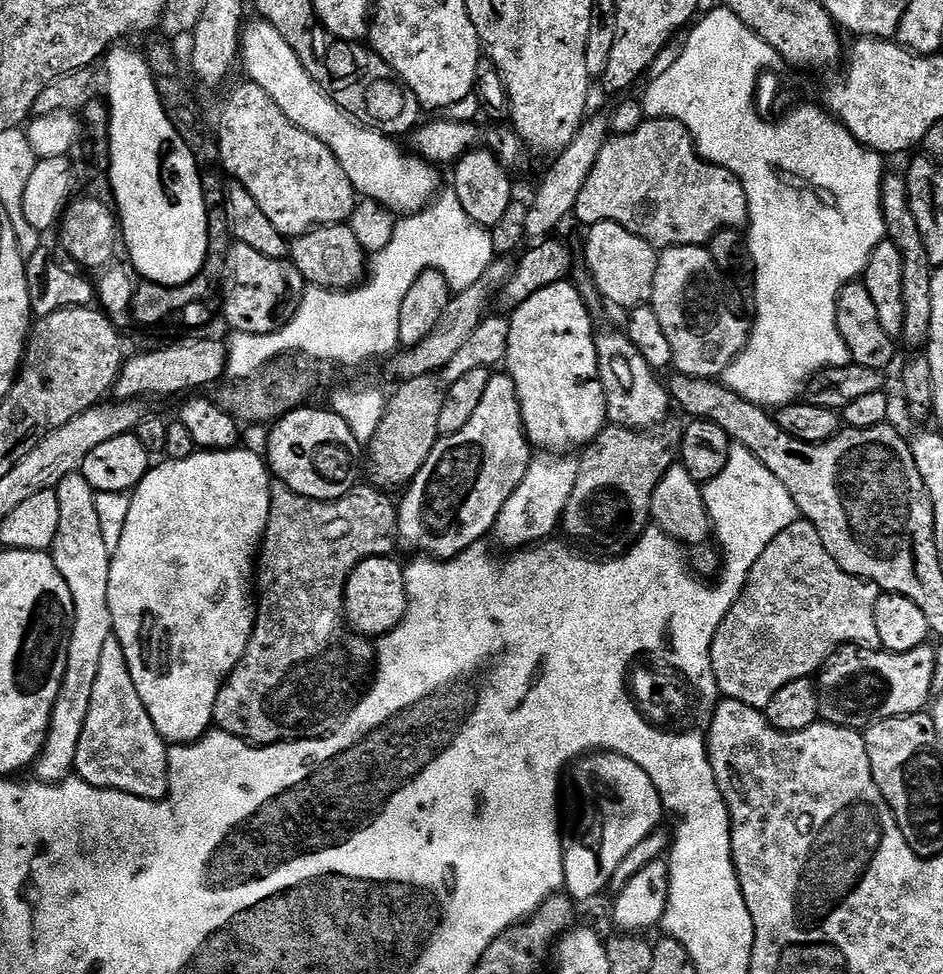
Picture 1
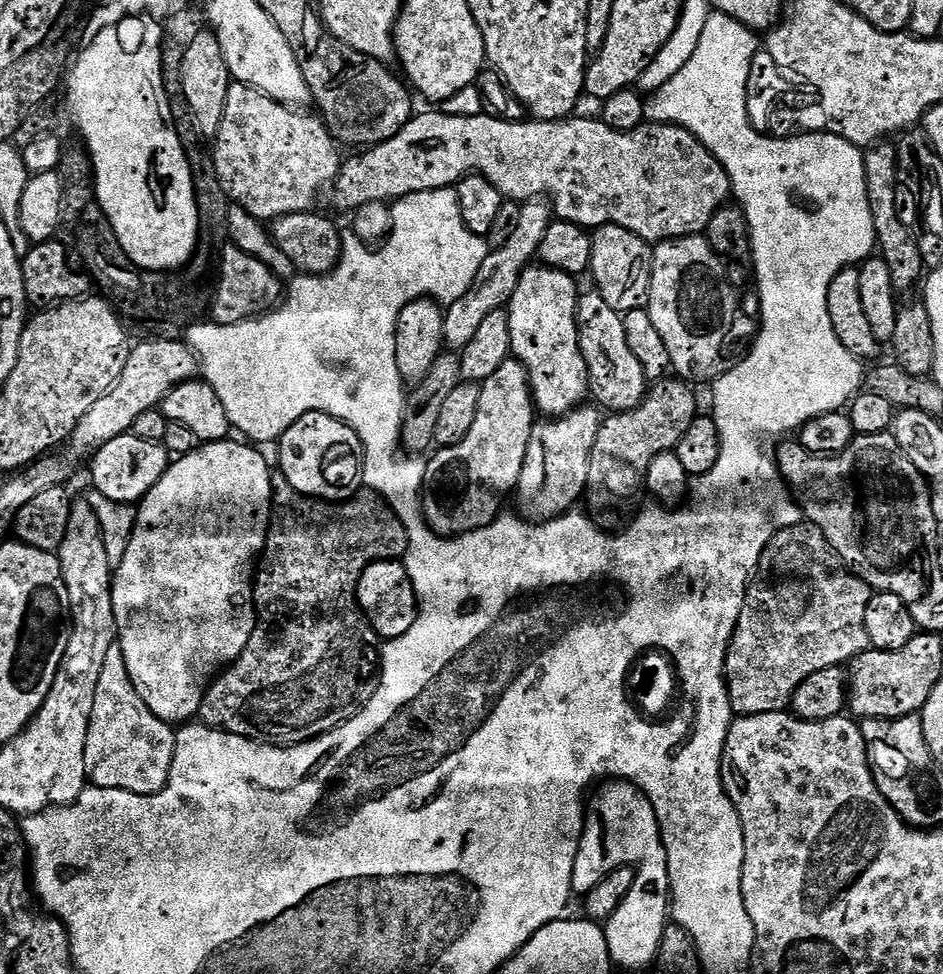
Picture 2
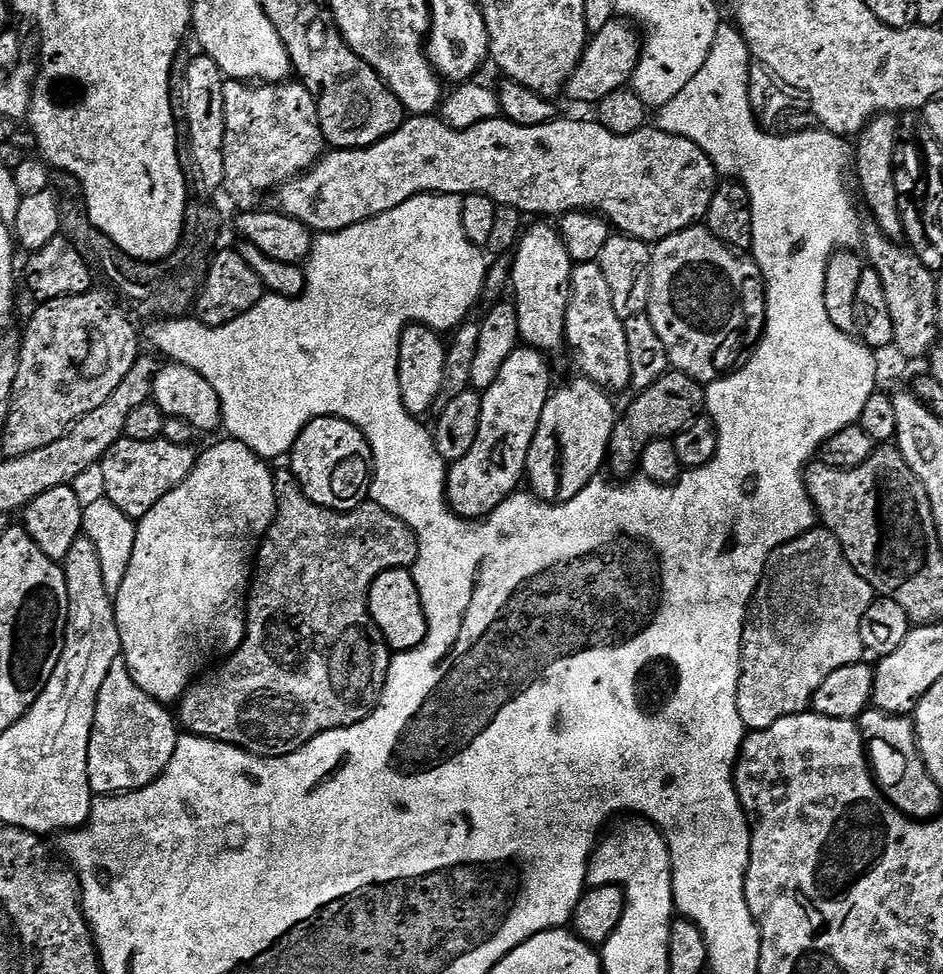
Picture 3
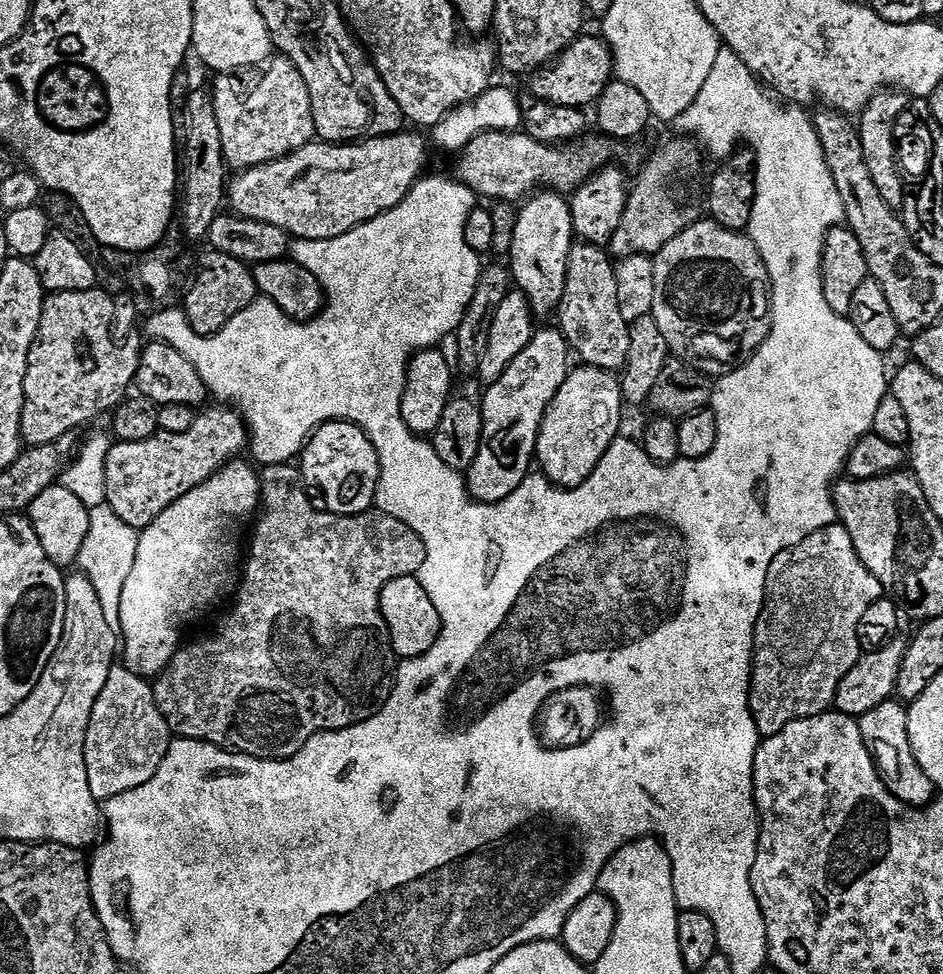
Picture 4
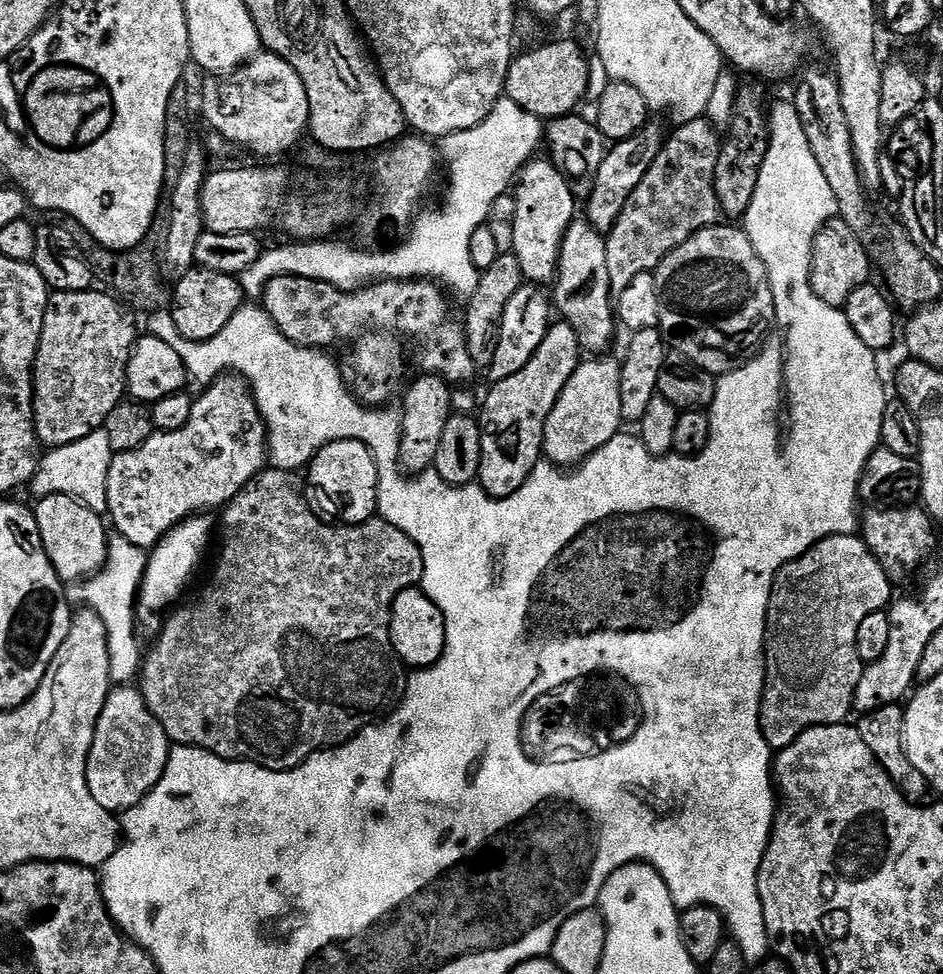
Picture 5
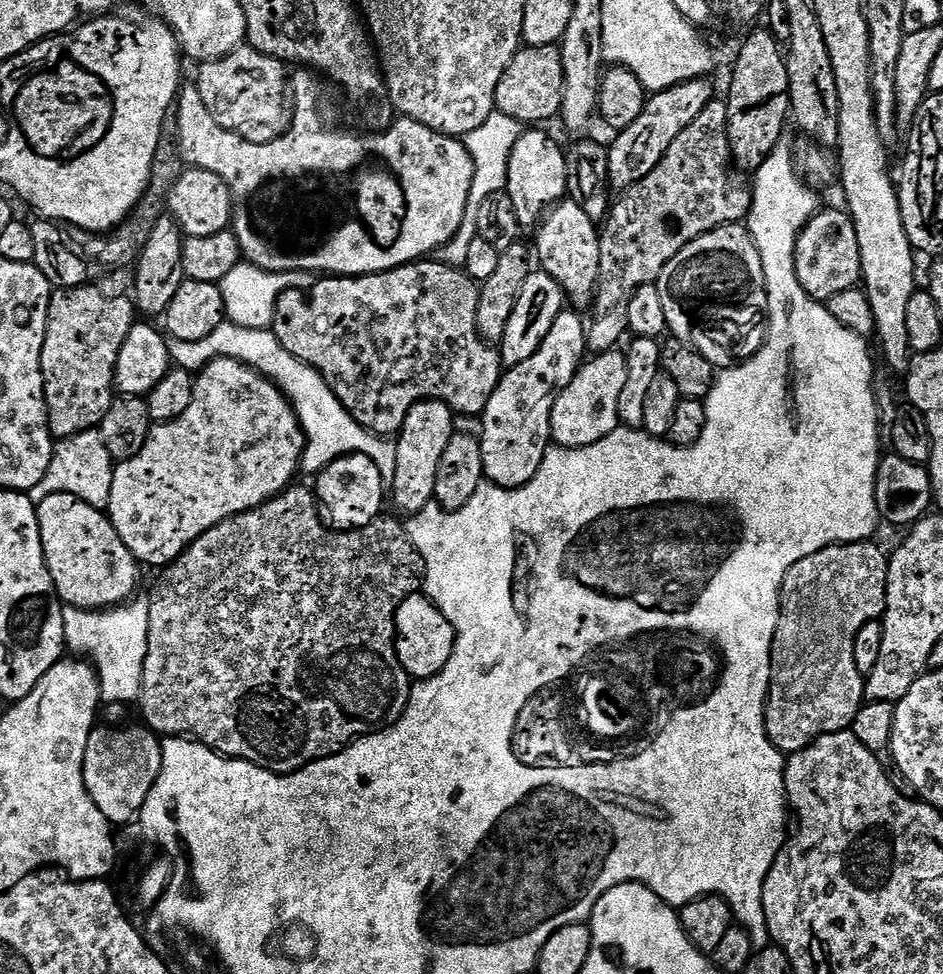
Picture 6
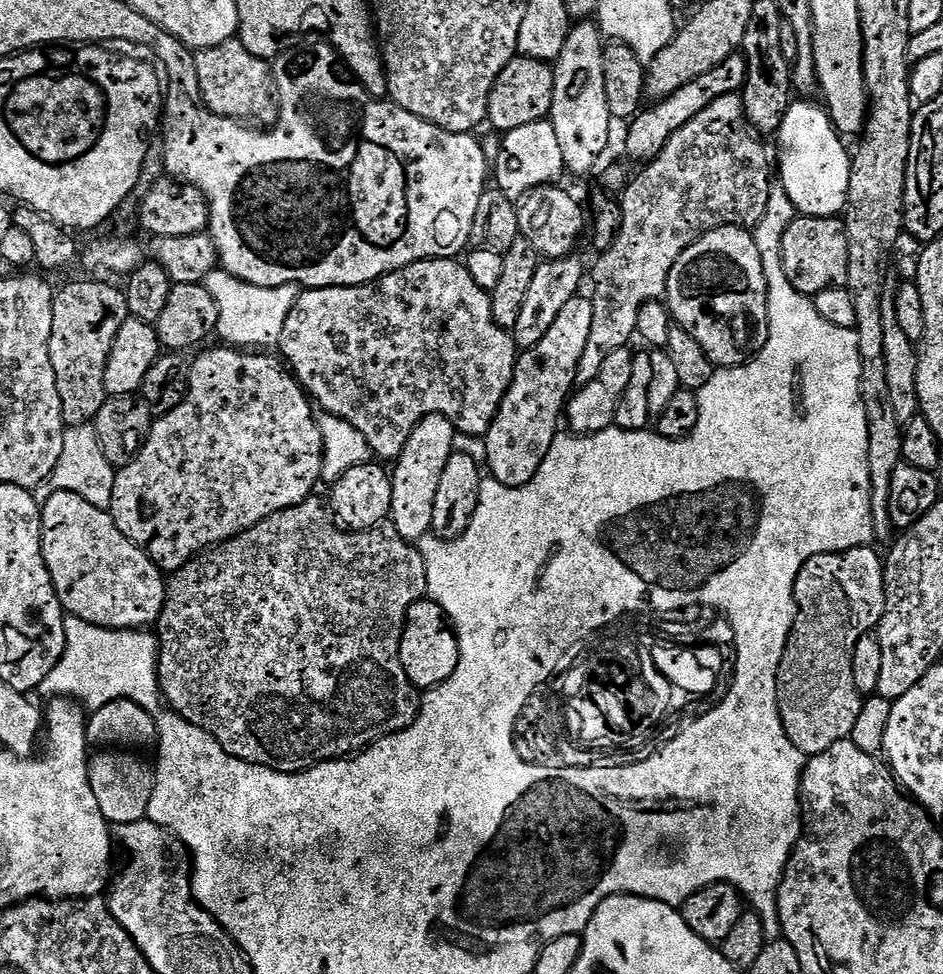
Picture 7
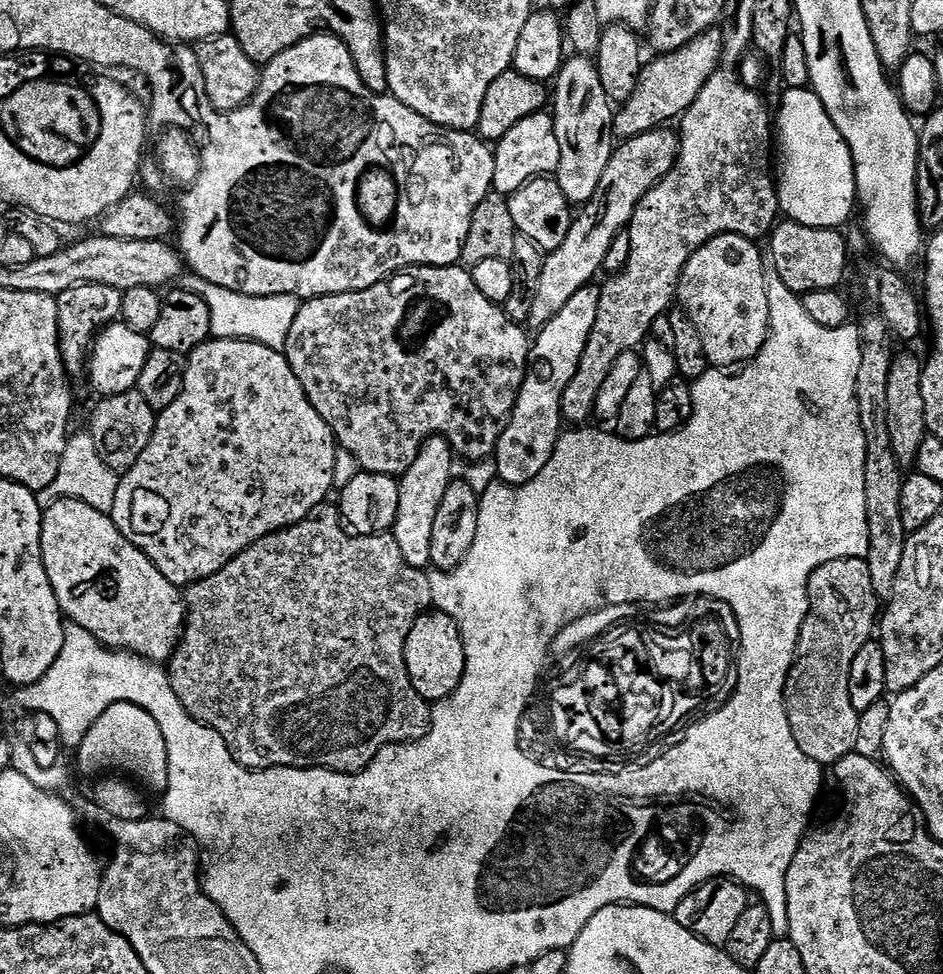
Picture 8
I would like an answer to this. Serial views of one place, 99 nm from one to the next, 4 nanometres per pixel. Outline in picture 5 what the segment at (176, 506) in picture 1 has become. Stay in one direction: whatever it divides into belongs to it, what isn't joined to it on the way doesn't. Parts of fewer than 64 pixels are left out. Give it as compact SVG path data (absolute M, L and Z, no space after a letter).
M197 514L176 524L156 543L156 547L148 552L148 565L140 583L140 591L136 602L136 619L139 627L151 634L159 633L162 623L161 614L167 613L185 595L184 587L192 580L196 567L204 560L208 552L208 543L214 540L214 524L211 515Z

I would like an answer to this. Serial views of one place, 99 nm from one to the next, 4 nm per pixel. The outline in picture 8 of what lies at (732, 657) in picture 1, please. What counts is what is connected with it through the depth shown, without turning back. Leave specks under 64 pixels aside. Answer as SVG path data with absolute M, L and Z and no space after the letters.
M838 558L826 562L814 570L808 583L808 616L798 638L796 660L786 678L784 705L790 718L790 730L794 730L794 742L798 742L806 758L814 758L814 762L822 766L836 764L856 751L860 713L854 710L854 702L850 702L850 666L854 666L858 650L862 650L862 646L873 639L881 608L874 582L870 582L867 559Z

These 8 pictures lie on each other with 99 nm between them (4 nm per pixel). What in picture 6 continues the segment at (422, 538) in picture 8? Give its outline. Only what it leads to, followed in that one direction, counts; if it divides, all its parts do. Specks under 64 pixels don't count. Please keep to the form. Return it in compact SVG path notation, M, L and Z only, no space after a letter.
M419 400L406 414L396 446L394 478L390 481L390 500L400 512L415 514L434 500L434 482L438 482L438 466L446 454L446 442L454 431L454 413L442 400Z

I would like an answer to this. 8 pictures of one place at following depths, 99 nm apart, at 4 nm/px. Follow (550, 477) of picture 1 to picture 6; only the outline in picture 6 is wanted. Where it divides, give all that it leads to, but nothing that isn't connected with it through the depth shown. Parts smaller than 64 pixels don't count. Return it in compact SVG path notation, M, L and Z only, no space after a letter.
M620 350L597 352L581 363L570 386L566 386L566 390L562 390L562 394L558 394L554 402L550 430L553 441L559 447L594 446L594 442L602 442L606 434L621 427L618 418L618 398L622 398L622 390L626 387L627 365L628 357Z

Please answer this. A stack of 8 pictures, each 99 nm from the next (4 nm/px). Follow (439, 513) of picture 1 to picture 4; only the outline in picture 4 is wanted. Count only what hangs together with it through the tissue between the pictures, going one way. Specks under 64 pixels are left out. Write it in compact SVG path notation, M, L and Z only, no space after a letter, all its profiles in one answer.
M544 328L541 332L539 329L526 350L510 362L502 378L487 385L485 392L488 393L482 399L482 442L478 458L474 458L466 473L468 490L481 504L497 504L514 494L514 490L518 490L520 483L529 476L531 468L528 467L533 467L540 423L570 371L568 340L563 332L552 328Z

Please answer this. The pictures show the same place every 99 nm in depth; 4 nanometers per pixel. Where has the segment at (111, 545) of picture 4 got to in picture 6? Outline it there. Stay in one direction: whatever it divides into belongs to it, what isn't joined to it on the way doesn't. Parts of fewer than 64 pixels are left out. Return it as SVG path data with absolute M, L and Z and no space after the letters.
M136 598L107 610L65 607L64 643L67 651L84 658L90 657L96 677L100 680L101 697L105 701L115 701L116 692L135 693L142 686L149 622L148 602L144 598Z

